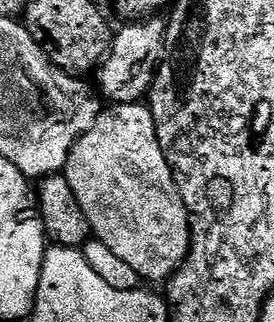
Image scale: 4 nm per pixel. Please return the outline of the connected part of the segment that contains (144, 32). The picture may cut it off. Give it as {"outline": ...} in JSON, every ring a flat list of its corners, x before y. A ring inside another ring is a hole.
{"outline":[[159,16,150,17,146,21,125,24,124,30,117,32,112,39,112,48,99,66,99,92,109,97,109,102,117,105,135,105,147,98,156,71,166,52,164,35,166,25]]}

